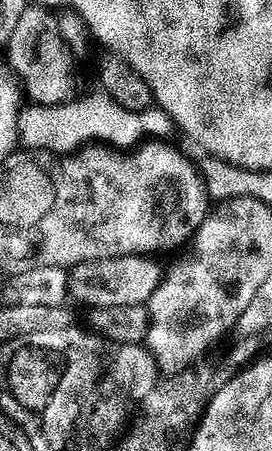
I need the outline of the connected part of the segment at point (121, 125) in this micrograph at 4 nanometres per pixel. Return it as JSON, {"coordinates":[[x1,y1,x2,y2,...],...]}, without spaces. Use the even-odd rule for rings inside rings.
{"coordinates":[[94,89,94,92,79,94,62,105,32,103,25,106,19,117,20,141,29,150,61,155,75,152,83,143,91,141,103,141,114,147,132,147,141,140,141,120,141,116,133,115,110,99,104,90]]}

